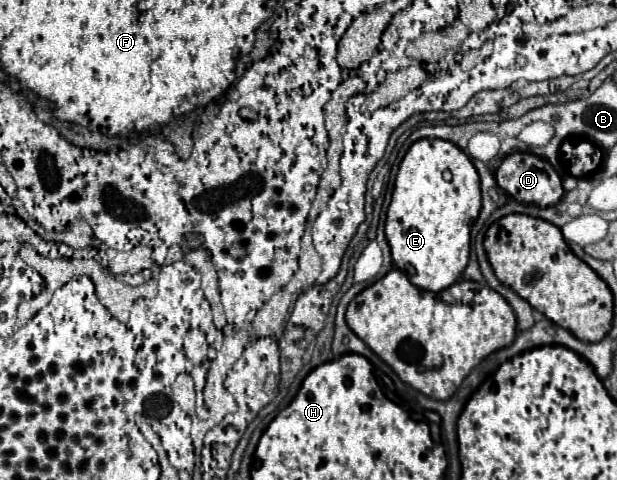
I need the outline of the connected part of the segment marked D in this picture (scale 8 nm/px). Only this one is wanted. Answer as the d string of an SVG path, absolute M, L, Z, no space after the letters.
M526 151L526 153L510 153L508 157L504 157L502 165L496 171L496 183L498 183L500 189L504 189L516 201L534 203L534 205L540 205L540 207L556 205L564 195L562 179L552 169L552 165L546 159L542 159L542 157L538 157L538 155L530 153L530 151Z

